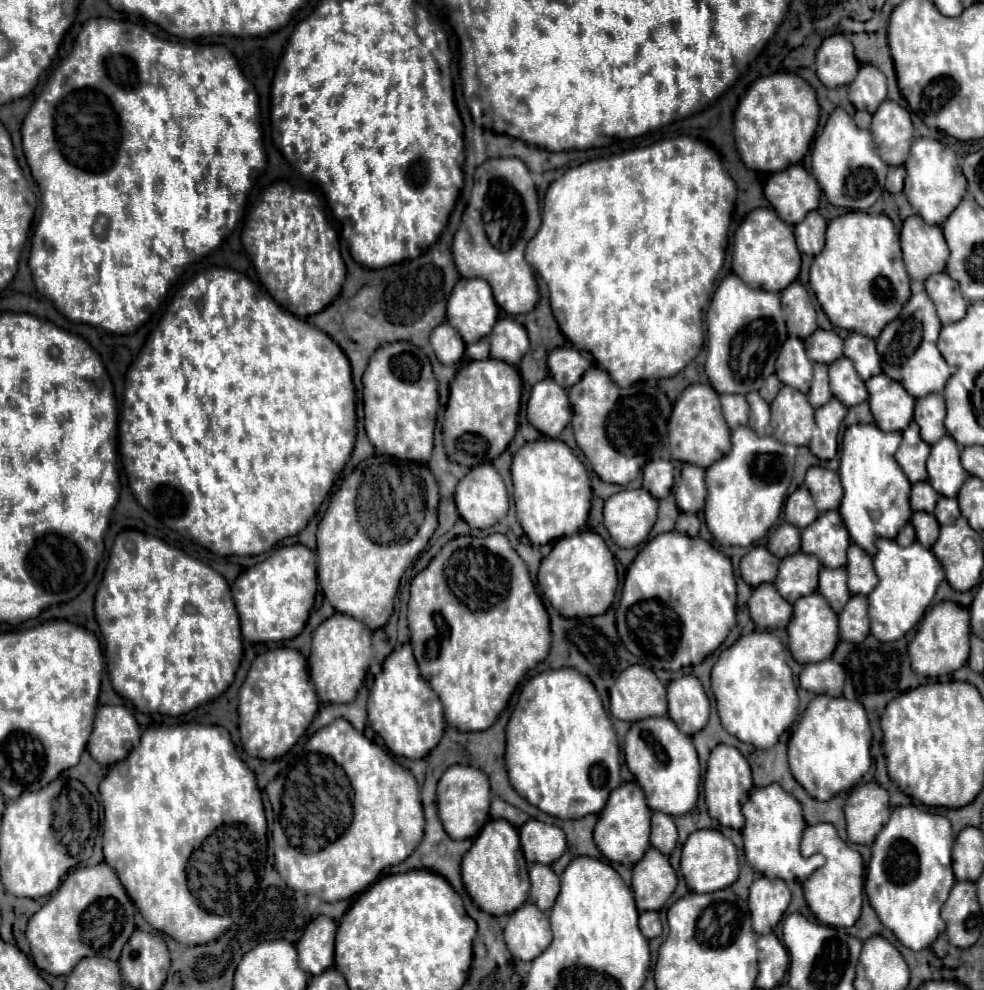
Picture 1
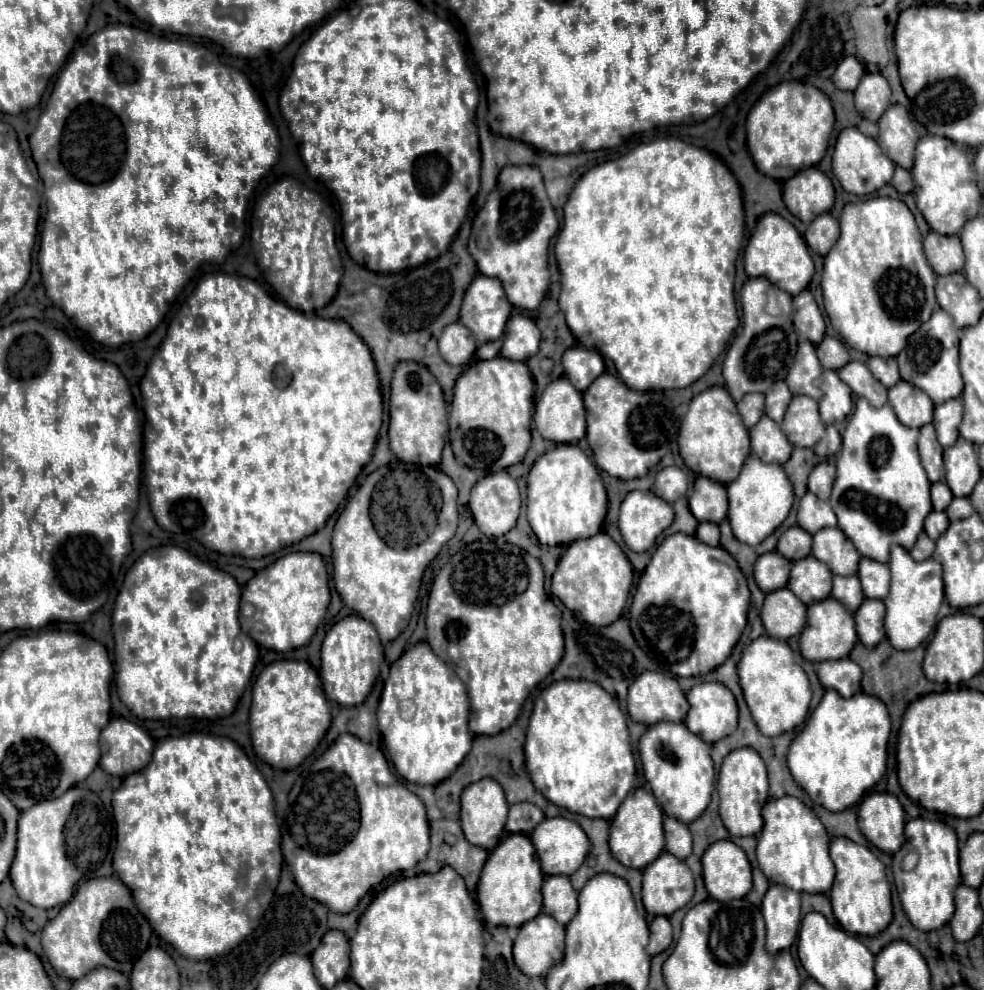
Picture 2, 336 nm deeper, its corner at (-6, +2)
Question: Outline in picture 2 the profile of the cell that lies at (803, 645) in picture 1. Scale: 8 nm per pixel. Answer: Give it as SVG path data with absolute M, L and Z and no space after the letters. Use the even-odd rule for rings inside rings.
M832 597L828 601L820 601L820 605L808 607L808 623L800 635L800 651L802 657L808 661L826 661L826 659L840 659L848 657L850 649L856 643L856 623L854 617Z

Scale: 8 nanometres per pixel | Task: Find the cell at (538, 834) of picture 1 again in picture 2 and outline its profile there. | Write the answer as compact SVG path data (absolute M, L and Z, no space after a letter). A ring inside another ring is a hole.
M564 817L544 819L530 835L544 875L572 875L584 863L592 843L584 829Z

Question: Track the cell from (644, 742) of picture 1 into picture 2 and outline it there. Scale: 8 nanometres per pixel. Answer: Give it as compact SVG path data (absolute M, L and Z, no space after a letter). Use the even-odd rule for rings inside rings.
M662 721L648 727L648 731L640 737L638 749L644 777L650 783L650 789L662 811L682 823L696 821L708 807L714 789L714 763L710 757L710 745L694 733L688 733L684 723Z

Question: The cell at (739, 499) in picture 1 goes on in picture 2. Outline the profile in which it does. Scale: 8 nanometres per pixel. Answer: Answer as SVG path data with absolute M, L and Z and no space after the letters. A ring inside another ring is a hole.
M748 457L744 463L744 469L740 471L740 477L732 481L728 489L728 521L732 525L732 531L738 541L748 545L762 543L768 535L776 531L776 527L788 517L788 511L794 503L794 491L788 475L784 473L782 465L764 465L762 461L756 461L756 457Z

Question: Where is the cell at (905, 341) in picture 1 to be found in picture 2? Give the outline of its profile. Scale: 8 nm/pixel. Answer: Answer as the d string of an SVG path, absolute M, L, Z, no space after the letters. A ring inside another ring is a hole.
M936 309L936 313L932 313L932 317L908 339L906 349L896 357L902 379L924 389L924 393L932 397L934 405L942 405L952 397L960 397L960 393L964 391L964 383L958 369L958 343L960 333L952 317L944 313L944 309Z

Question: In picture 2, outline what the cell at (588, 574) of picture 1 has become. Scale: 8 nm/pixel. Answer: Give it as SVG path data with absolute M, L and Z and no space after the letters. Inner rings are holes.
M598 533L588 539L574 541L562 555L552 577L552 593L576 615L578 621L592 627L606 627L620 619L630 589L634 583L634 569L626 553L614 543L608 533Z

